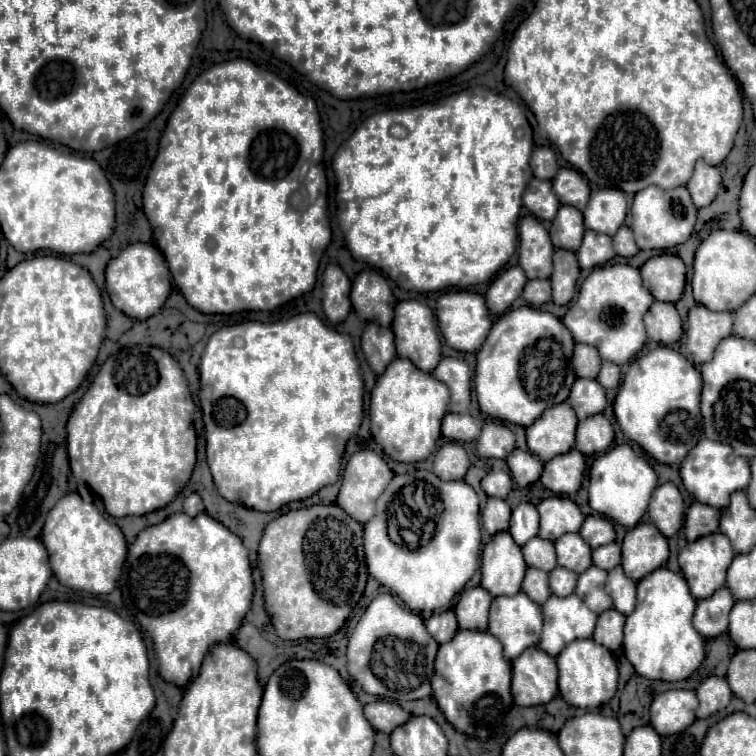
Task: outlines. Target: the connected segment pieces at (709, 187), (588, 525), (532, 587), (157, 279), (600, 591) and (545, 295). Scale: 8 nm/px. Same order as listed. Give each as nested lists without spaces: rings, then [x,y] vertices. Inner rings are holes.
[[[700,162],[700,164],[696,164],[692,180],[686,184],[686,188],[688,188],[694,204],[698,208],[704,208],[704,206],[708,206],[716,198],[720,182],[722,182],[720,170]]]
[[[588,516],[580,528],[580,536],[584,536],[584,540],[592,546],[592,548],[598,548],[598,546],[604,546],[604,544],[610,544],[616,540],[616,532],[614,532],[614,526],[608,518],[604,516]]]
[[[528,568],[522,582],[522,592],[532,596],[536,604],[544,604],[544,600],[548,600],[552,594],[548,586],[548,572],[540,572],[538,568]]]
[[[136,242],[136,244],[126,246],[116,258],[110,260],[106,268],[106,292],[112,304],[130,318],[146,320],[158,314],[170,290],[172,290],[172,276],[170,276],[168,264],[162,252],[156,250],[152,244]]]
[[[596,566],[588,568],[588,572],[578,576],[576,596],[580,596],[584,600],[584,604],[588,604],[588,608],[592,608],[596,614],[612,608],[612,598],[604,590],[606,576],[608,576],[608,572],[600,570]]]
[[[528,280],[528,284],[524,286],[522,296],[530,306],[542,306],[552,296],[550,280]]]

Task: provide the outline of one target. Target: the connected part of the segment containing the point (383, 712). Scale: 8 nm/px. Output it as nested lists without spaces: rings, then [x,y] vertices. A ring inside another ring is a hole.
[[[378,700],[364,706],[364,716],[372,724],[374,730],[390,734],[400,724],[406,724],[410,720],[410,714],[404,712],[396,702]]]

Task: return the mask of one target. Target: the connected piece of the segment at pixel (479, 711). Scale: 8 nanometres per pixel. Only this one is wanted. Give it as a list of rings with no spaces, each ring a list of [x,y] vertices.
[[[458,630],[454,640],[448,644],[442,644],[436,654],[434,664],[434,676],[432,676],[432,690],[434,698],[446,716],[446,720],[460,732],[474,736],[474,738],[488,738],[488,724],[490,718],[496,716],[498,710],[512,706],[512,694],[510,694],[510,680],[512,680],[512,666],[502,656],[502,644],[492,636],[490,632],[472,632],[472,630]]]

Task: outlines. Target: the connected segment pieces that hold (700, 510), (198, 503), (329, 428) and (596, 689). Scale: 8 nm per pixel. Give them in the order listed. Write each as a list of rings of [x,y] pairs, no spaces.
[[[694,502],[688,512],[686,512],[686,522],[684,522],[684,534],[688,542],[698,540],[700,536],[708,536],[712,532],[718,532],[718,522],[720,522],[720,510]]]
[[[190,494],[186,500],[184,500],[184,512],[188,516],[196,516],[200,512],[204,512],[204,504],[202,504],[202,498],[198,494]]]
[[[306,312],[274,324],[245,321],[214,332],[200,360],[198,398],[204,421],[202,413],[195,413],[195,430],[204,436],[206,433],[206,461],[218,492],[228,502],[274,512],[338,480],[346,442],[362,422],[364,380],[352,338],[326,326],[316,314]]]
[[[574,640],[556,658],[560,696],[576,708],[598,708],[612,700],[618,688],[618,666],[612,652],[594,640]]]

